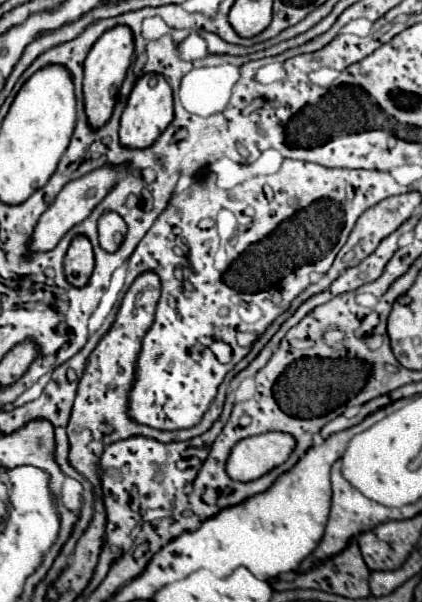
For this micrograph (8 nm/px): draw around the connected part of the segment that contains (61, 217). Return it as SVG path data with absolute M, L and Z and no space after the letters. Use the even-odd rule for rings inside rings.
M99 167L99 171L91 171L71 183L67 183L61 193L55 197L55 201L51 203L51 207L41 215L35 233L33 233L33 243L31 243L31 251L49 251L53 249L59 239L77 223L81 223L83 219L87 219L87 215L93 211L93 207L107 195L107 191L111 191L111 187L119 181L119 173L123 171L115 171L115 167Z

